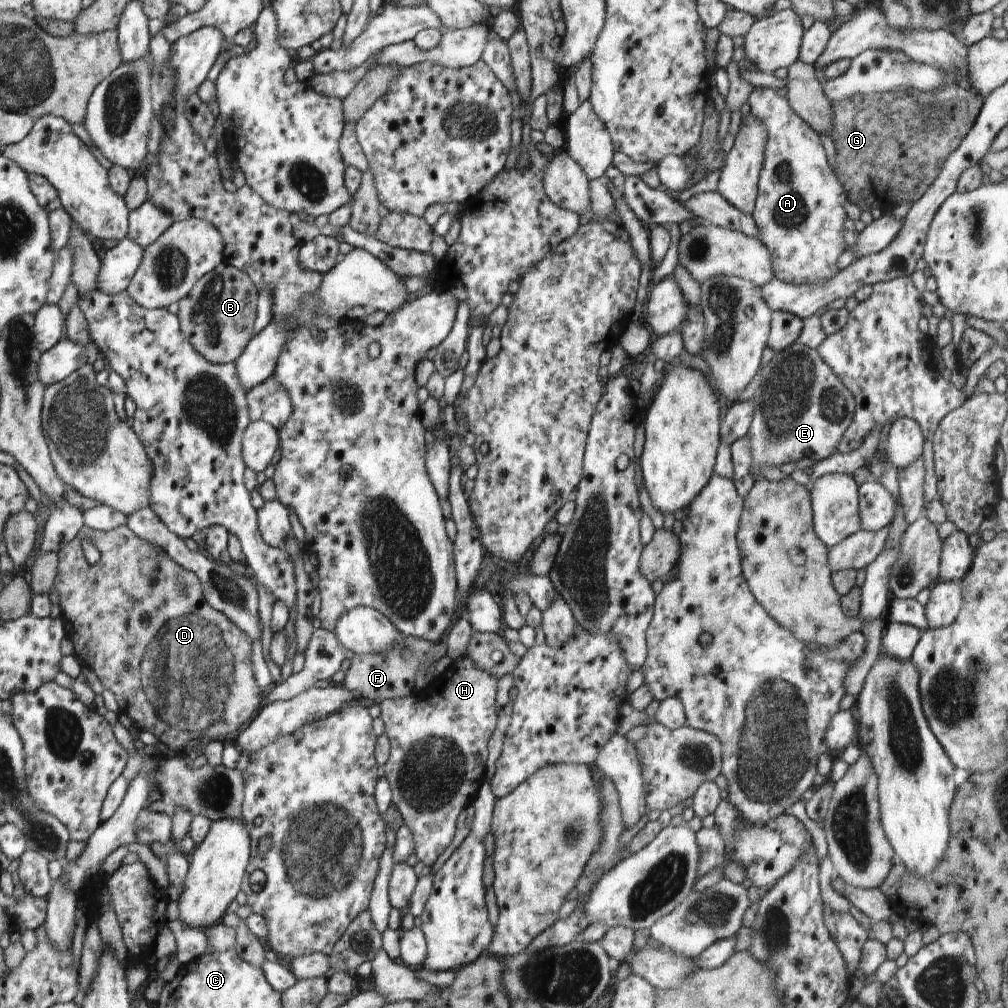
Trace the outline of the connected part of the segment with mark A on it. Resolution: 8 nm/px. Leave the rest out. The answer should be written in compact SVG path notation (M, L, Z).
M754 87L747 100L753 117L764 122L768 131L765 159L757 184L758 194L751 215L759 228L760 240L770 251L776 279L795 285L825 281L839 271L836 267L838 257L848 249L842 233L842 224L847 218L842 206L847 194L826 159L818 133L790 108L786 97L778 96L776 92Z

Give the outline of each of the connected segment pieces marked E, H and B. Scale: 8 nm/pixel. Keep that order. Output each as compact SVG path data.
M794 341L787 349L775 352L772 360L756 376L764 376L764 381L758 390L751 395L750 400L756 410L752 411L751 425L746 436L749 438L752 451L750 475L754 482L763 477L752 474L752 469L763 470L766 466L781 468L786 463L796 463L804 456L814 457L822 461L837 452L837 446L850 426L855 413L855 398L832 369L820 358L816 349L808 348L804 344Z
M468 656L457 658L431 681L430 689L414 691L407 697L384 699L375 713L384 722L385 735L391 749L384 765L384 777L391 788L391 804L402 815L403 824L412 833L418 860L426 870L450 846L456 830L458 814L475 800L485 780L487 744L497 725L496 678L479 669Z
M222 262L196 281L191 292L178 302L177 317L183 334L208 362L234 363L254 339L258 300L259 290L247 271Z

